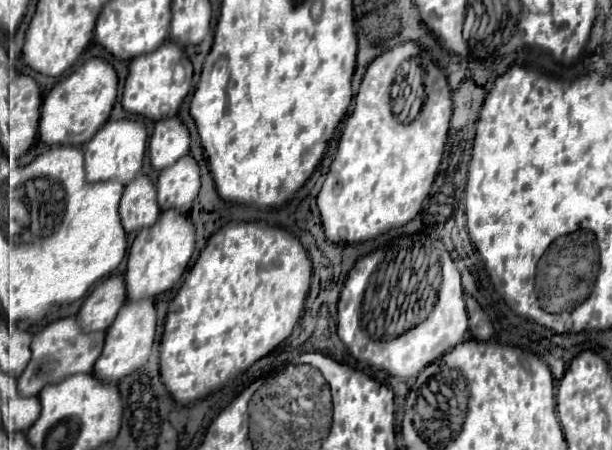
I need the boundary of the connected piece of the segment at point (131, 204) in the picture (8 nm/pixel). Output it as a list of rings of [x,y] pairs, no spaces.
[[[137,174],[131,186],[125,186],[119,204],[119,216],[125,232],[137,232],[141,228],[153,226],[161,210],[155,202],[155,186],[145,174]]]

